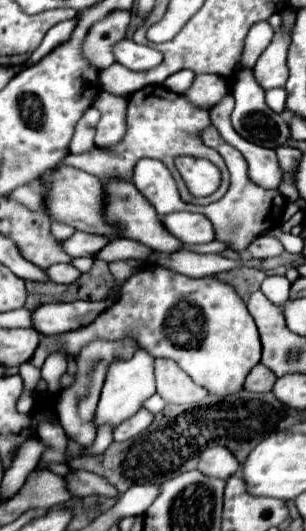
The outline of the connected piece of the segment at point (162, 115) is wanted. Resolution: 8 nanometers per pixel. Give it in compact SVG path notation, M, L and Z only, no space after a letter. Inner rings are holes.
M146 86L146 88L142 88L142 90L138 90L130 96L128 130L126 130L126 136L122 138L122 142L114 144L114 148L92 148L90 152L84 152L84 154L68 154L66 160L62 160L62 164L70 164L74 168L86 170L86 172L98 176L100 180L108 180L114 174L120 176L120 178L130 180L132 178L132 168L140 158L158 158L170 168L170 172L172 172L172 176L178 184L178 190L182 194L182 200L190 202L190 204L204 204L206 206L214 200L220 200L224 196L224 192L228 190L228 170L226 170L226 164L224 164L222 156L218 156L218 152L206 148L200 142L200 132L206 126L210 126L210 116L208 116L206 110L190 106L188 100L184 100L184 96L174 94L174 92L166 90L164 86ZM178 156L198 156L198 158L206 158L212 164L216 164L222 172L220 188L214 194L206 196L206 198L194 198L188 192L180 172L174 166L174 158L178 158Z

